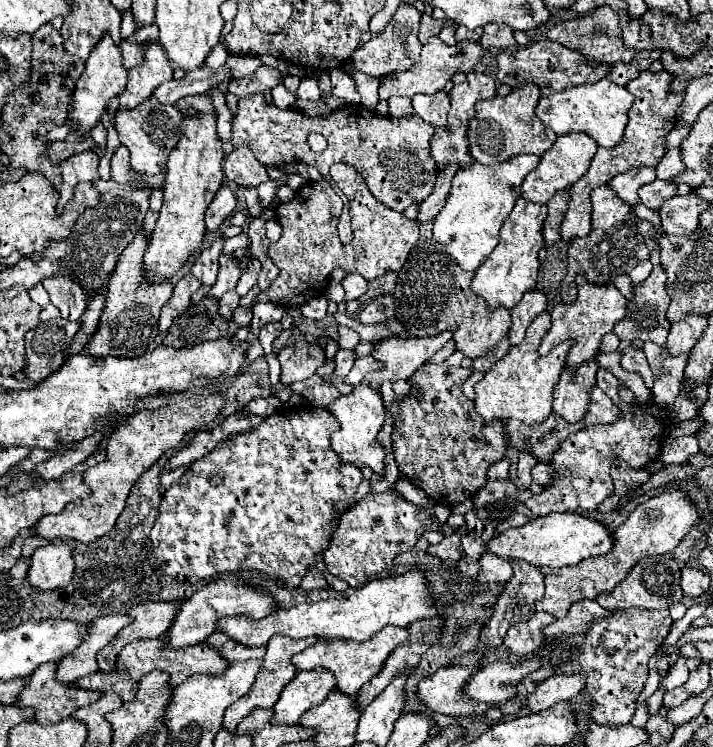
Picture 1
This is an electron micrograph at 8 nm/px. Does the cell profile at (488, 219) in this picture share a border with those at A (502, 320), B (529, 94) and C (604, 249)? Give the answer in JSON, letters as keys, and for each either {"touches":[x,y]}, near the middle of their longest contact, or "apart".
{"A":{"touches":[448,251]},"B":{"touches":[506,159]},"C":"apart"}

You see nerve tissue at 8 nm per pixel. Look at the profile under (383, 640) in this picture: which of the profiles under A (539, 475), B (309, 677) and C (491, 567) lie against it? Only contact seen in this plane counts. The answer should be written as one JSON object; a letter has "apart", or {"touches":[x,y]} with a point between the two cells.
{"A":"apart","B":{"touches":[323,667]},"C":"apart"}

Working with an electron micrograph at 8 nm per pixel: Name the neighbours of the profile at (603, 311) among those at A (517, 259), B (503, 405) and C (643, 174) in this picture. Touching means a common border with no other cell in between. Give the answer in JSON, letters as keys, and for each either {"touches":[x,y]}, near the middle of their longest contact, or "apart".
{"A":"apart","B":{"touches":[557,344]},"C":"apart"}

